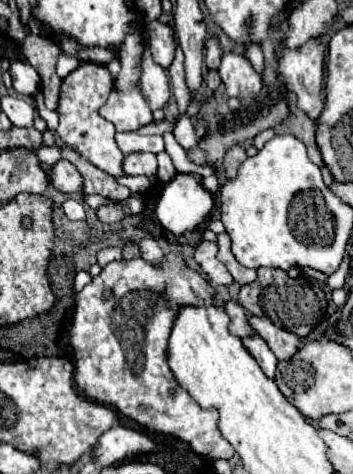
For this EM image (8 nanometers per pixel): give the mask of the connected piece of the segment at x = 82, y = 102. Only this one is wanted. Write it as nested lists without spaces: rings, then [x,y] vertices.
[[[87,61],[79,65],[75,71],[71,71],[63,79],[63,87],[61,87],[61,99],[57,107],[57,111],[61,113],[61,119],[59,119],[57,135],[63,143],[73,147],[79,155],[89,159],[95,167],[103,169],[109,175],[123,175],[123,167],[121,167],[123,153],[115,145],[115,126],[105,121],[103,117],[99,117],[97,113],[97,109],[107,103],[111,89],[113,89],[113,79],[105,65]]]

